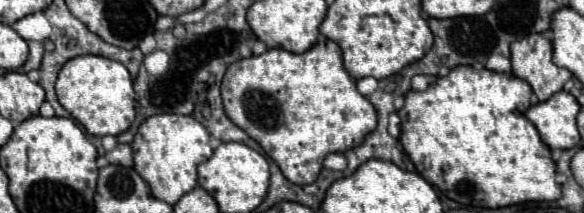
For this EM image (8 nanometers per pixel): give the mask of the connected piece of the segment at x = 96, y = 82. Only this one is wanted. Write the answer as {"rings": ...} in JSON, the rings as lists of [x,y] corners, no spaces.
{"rings":[[[78,56],[68,60],[56,80],[58,102],[78,120],[92,136],[118,136],[134,122],[134,86],[124,64],[104,56]]]}

